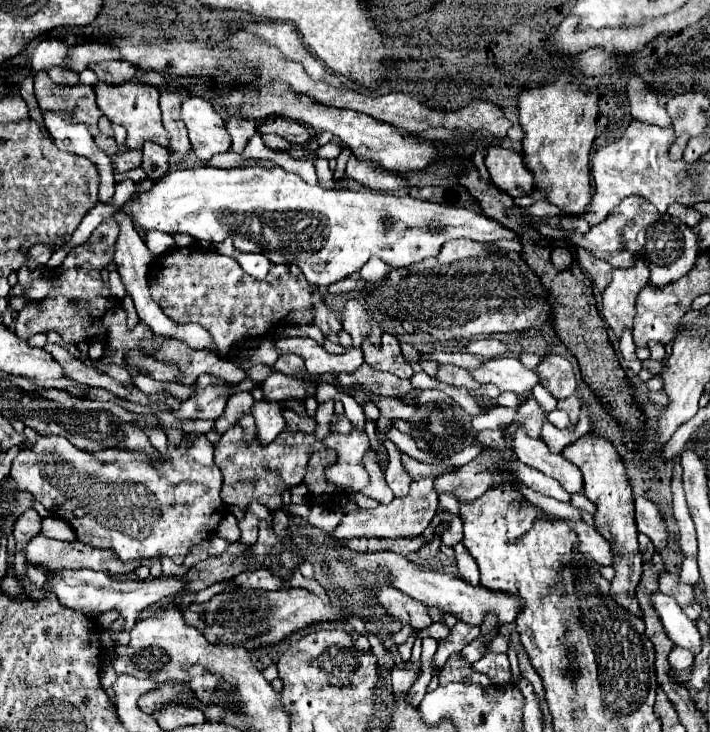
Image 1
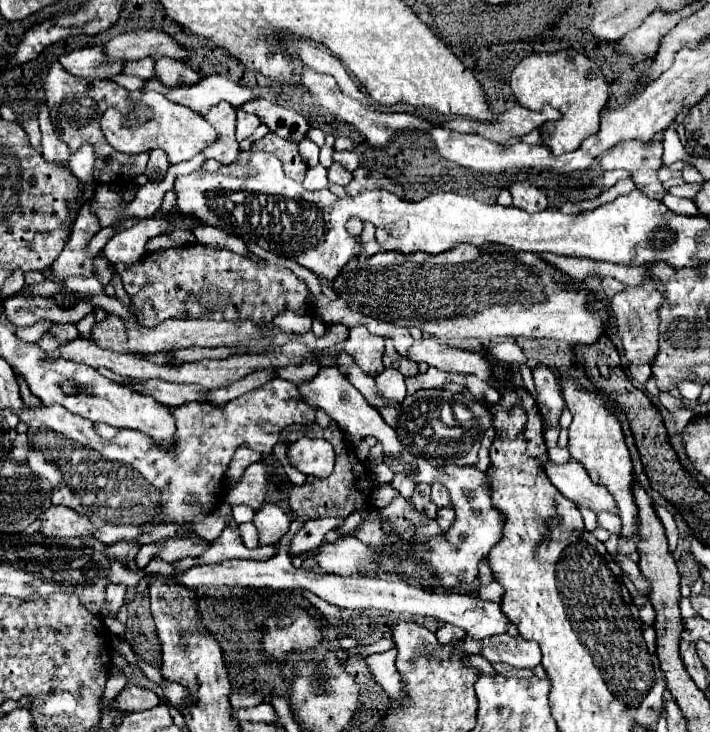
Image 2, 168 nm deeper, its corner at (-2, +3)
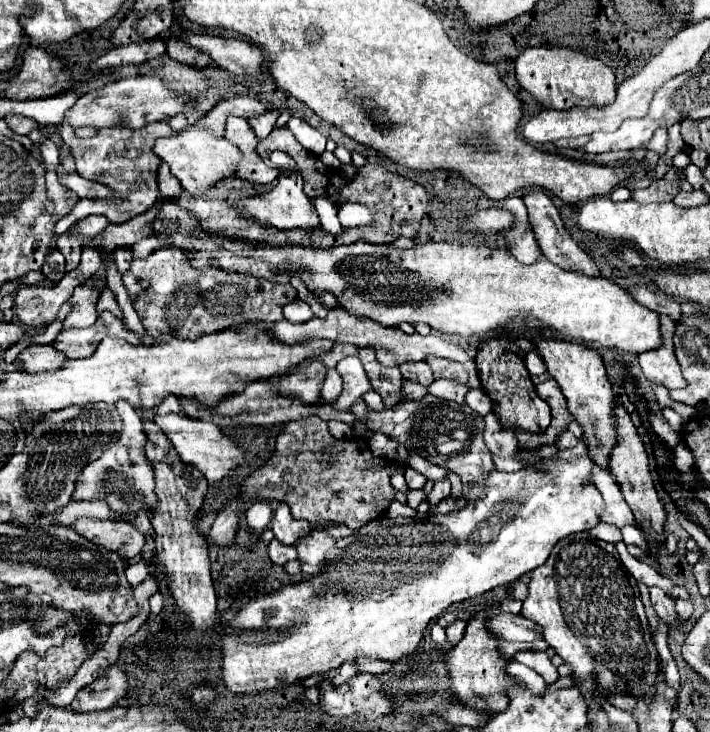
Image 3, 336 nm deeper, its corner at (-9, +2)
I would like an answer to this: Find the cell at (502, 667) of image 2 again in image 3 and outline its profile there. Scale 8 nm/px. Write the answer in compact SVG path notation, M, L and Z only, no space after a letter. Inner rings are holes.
M518 652L514 656L514 660L526 664L532 670L536 670L546 680L546 684L552 684L552 682L556 682L560 678L558 668L552 664L552 660L550 660L550 656L546 652Z

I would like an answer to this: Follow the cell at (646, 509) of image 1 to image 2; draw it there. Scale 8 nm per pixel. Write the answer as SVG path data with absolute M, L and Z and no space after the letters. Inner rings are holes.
M655 505L655 513L657 513L657 517L661 519L661 523L665 527L665 533L667 533L667 539L669 539L669 551L673 551L677 547L677 525L675 525L675 519L661 505Z

